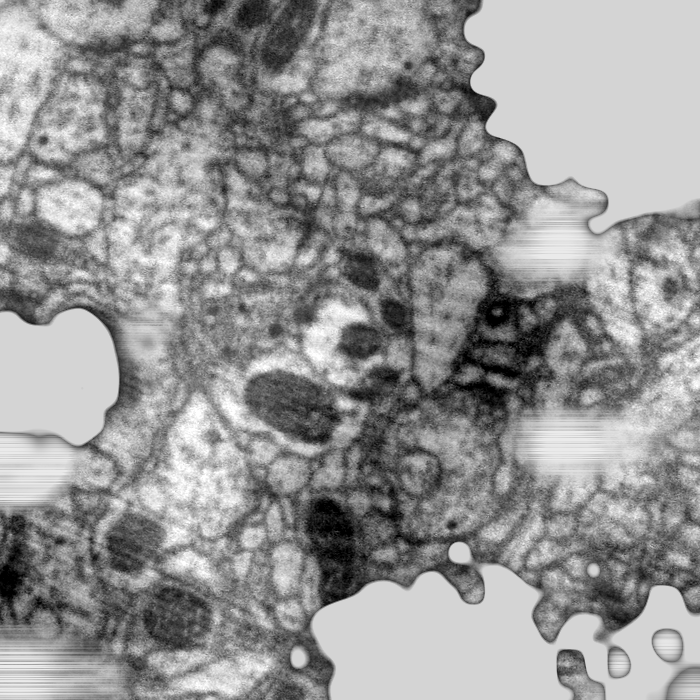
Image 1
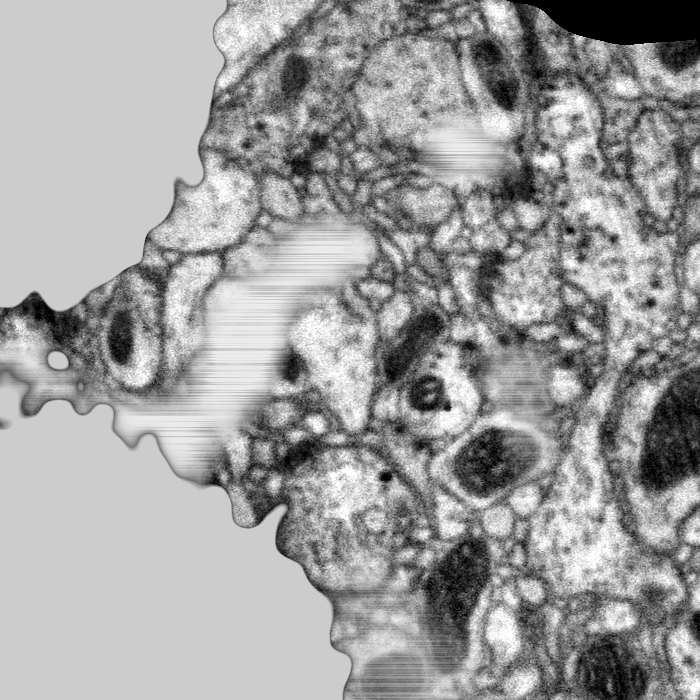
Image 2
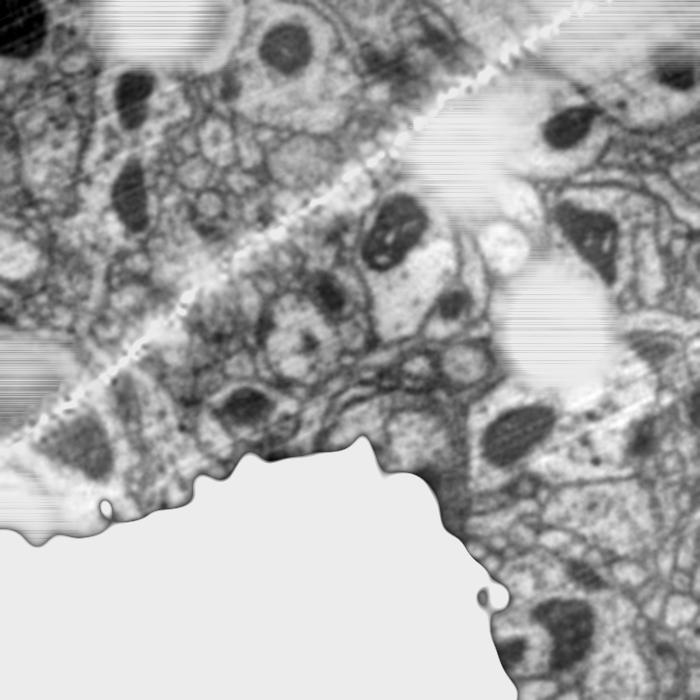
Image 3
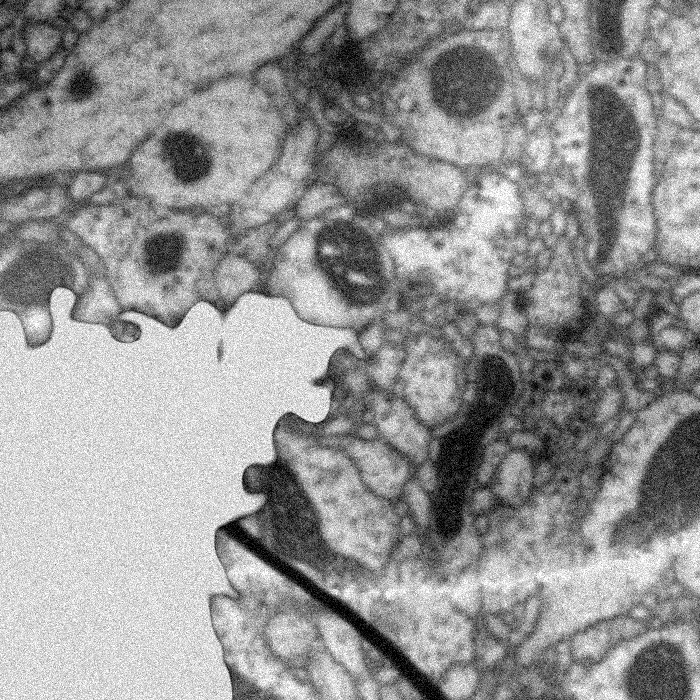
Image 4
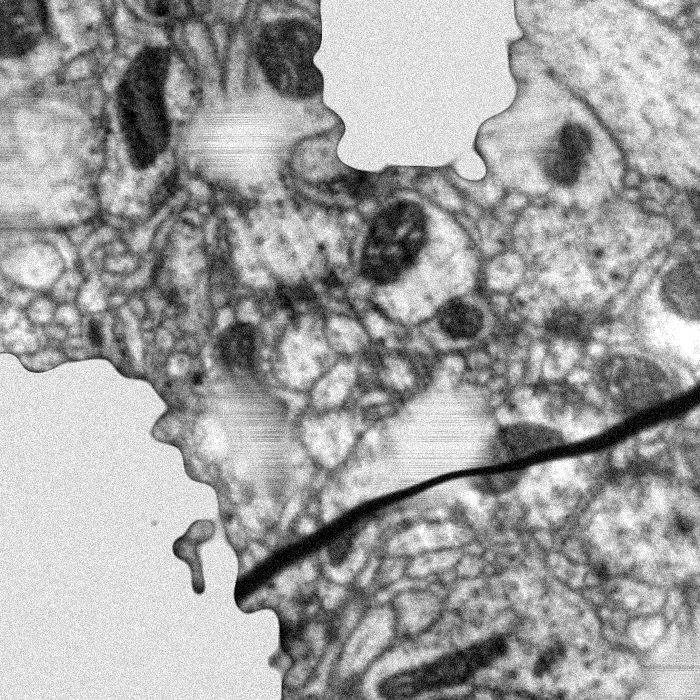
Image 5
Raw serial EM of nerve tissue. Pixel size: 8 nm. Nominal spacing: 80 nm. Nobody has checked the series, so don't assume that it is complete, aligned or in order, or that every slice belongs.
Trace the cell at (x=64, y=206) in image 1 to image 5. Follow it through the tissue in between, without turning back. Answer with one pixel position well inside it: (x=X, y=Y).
(x=38, y=267)

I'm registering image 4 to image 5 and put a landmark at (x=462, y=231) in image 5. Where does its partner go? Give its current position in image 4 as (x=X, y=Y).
(x=283, y=245)

